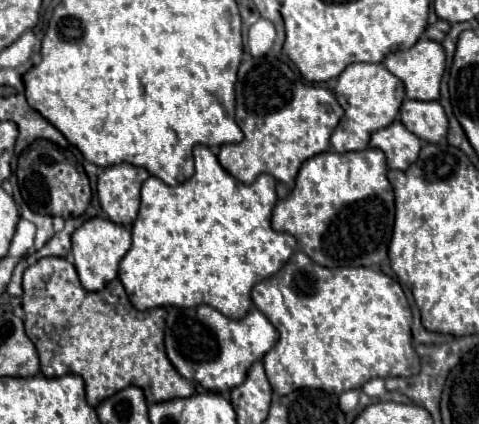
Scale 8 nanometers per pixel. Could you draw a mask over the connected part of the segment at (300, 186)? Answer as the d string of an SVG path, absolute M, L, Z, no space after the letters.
M367 148L361 152L323 152L309 158L299 174L291 194L277 202L273 208L273 228L277 232L289 232L297 238L299 248L317 264L327 268L337 266L377 266L389 254L389 242L395 222L395 202L393 188L387 180L385 154L377 148Z

